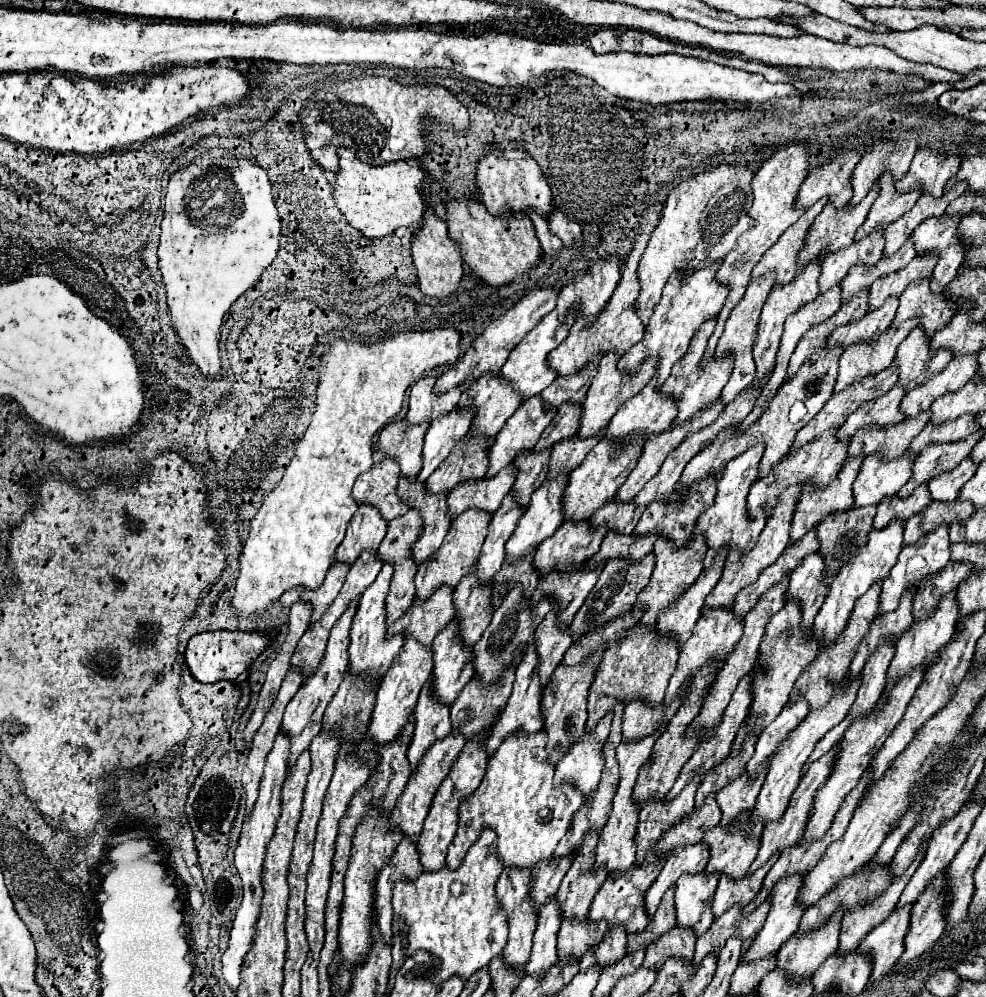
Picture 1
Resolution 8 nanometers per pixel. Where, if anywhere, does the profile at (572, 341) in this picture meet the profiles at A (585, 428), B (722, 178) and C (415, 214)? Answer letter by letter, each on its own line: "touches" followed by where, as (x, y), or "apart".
A: touches (609, 354)
B: touches (637, 269)
C: apart

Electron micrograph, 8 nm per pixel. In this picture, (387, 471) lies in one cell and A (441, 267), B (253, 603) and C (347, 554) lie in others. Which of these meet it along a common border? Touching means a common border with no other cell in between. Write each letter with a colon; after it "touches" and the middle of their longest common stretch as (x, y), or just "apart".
A: apart
B: touches (356, 479)
C: touches (375, 511)

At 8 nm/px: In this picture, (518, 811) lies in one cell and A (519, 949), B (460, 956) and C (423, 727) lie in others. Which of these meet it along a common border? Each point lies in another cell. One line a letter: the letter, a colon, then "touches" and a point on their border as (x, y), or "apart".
A: touches (517, 868)
B: touches (474, 843)
C: apart

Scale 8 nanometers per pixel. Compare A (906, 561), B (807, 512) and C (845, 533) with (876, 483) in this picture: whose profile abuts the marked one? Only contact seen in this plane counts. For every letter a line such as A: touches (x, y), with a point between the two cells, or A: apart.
A: apart
B: touches (853, 482)
C: touches (865, 506)

